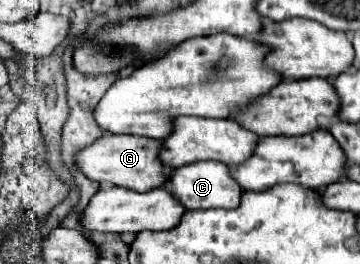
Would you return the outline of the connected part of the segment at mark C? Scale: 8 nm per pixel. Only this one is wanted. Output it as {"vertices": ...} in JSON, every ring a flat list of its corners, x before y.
{"vertices":[[197,161,193,165,185,165,181,169,171,171,169,191,187,207,187,209,235,209,241,203,241,185,233,181,229,167,217,161]]}

